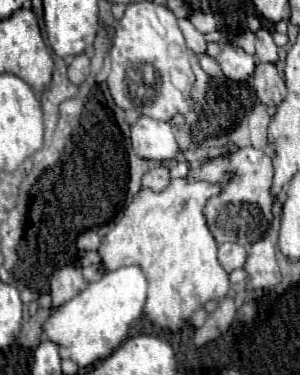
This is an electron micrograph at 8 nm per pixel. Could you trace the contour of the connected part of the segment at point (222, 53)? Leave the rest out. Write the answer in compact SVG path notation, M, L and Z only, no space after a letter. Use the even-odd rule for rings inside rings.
M208 44L208 56L214 56L220 62L220 68L226 78L234 82L246 82L256 70L256 58L246 54L242 48L232 44Z

